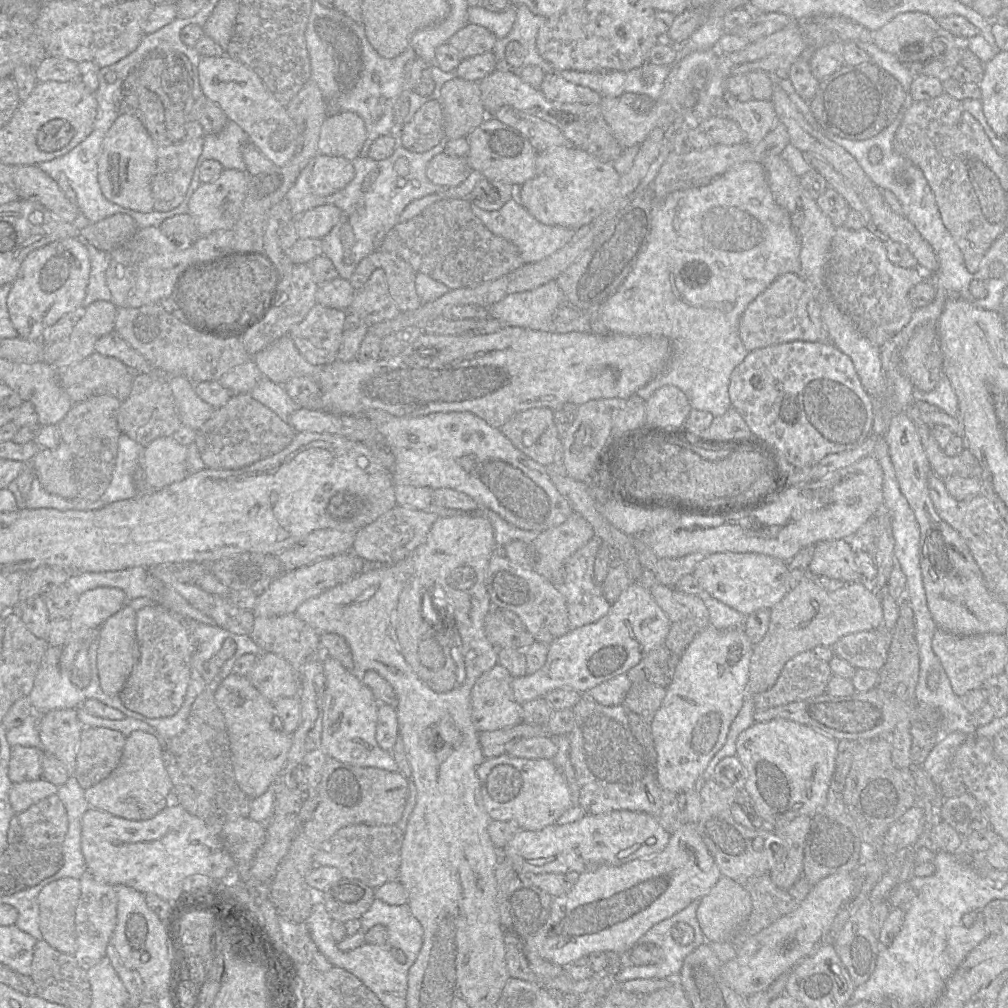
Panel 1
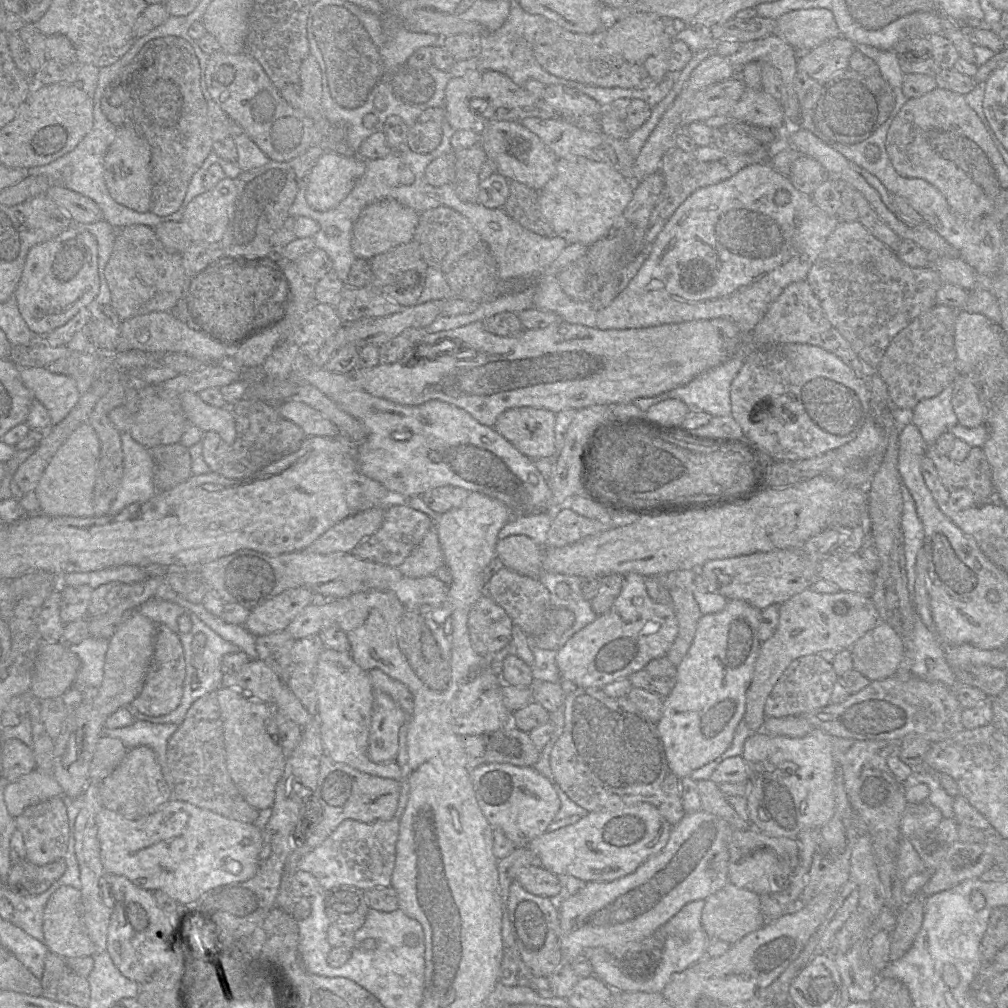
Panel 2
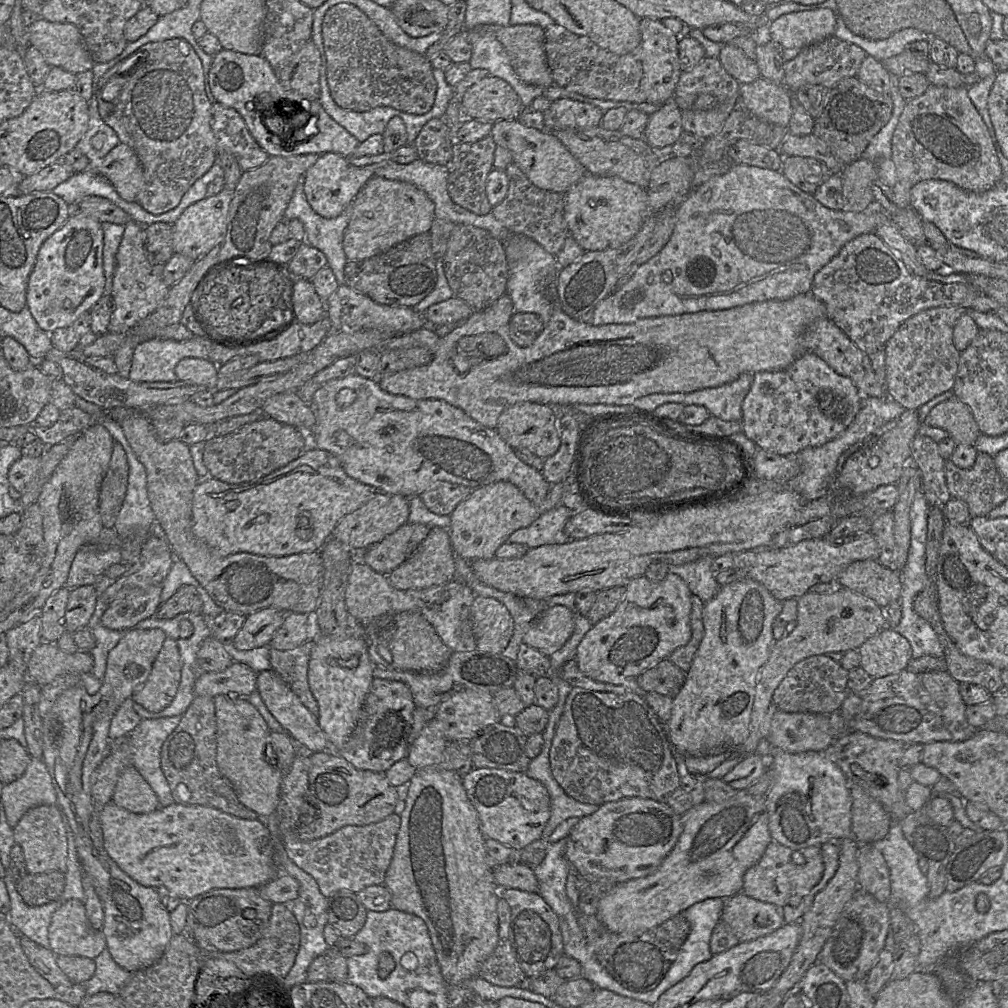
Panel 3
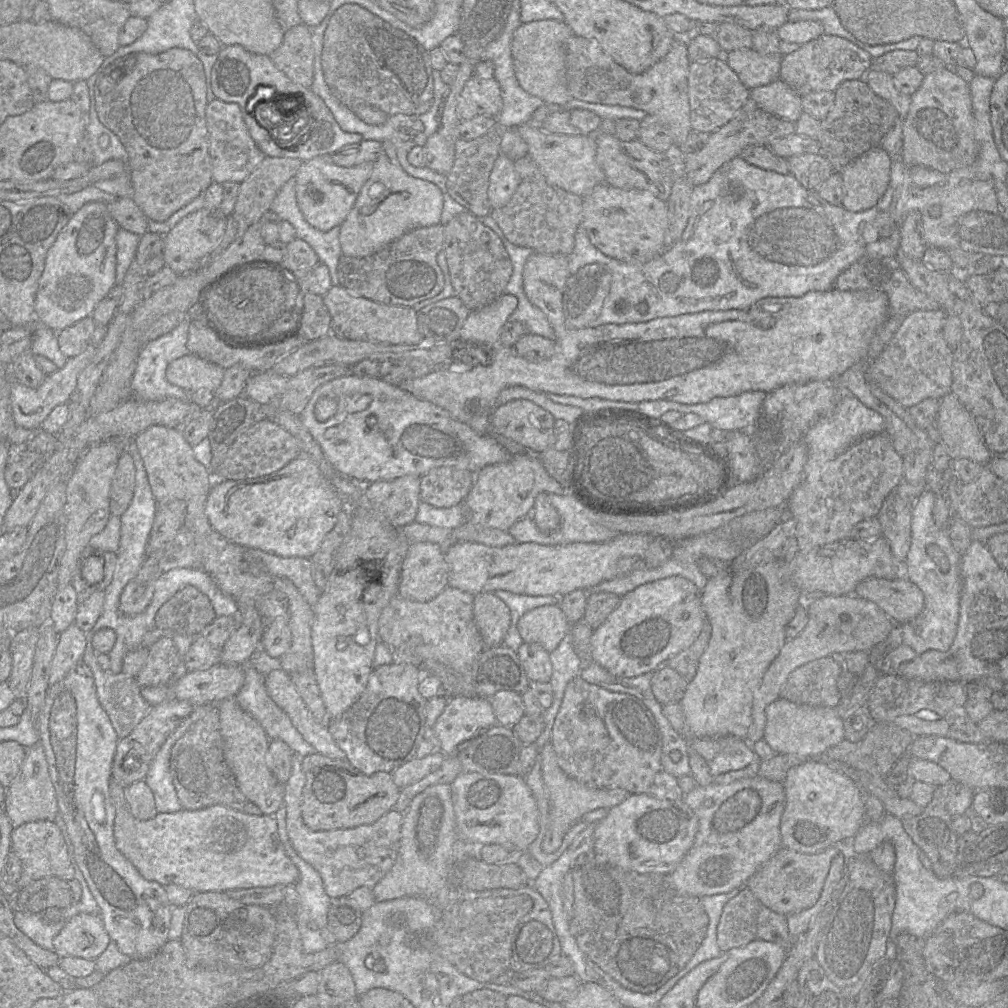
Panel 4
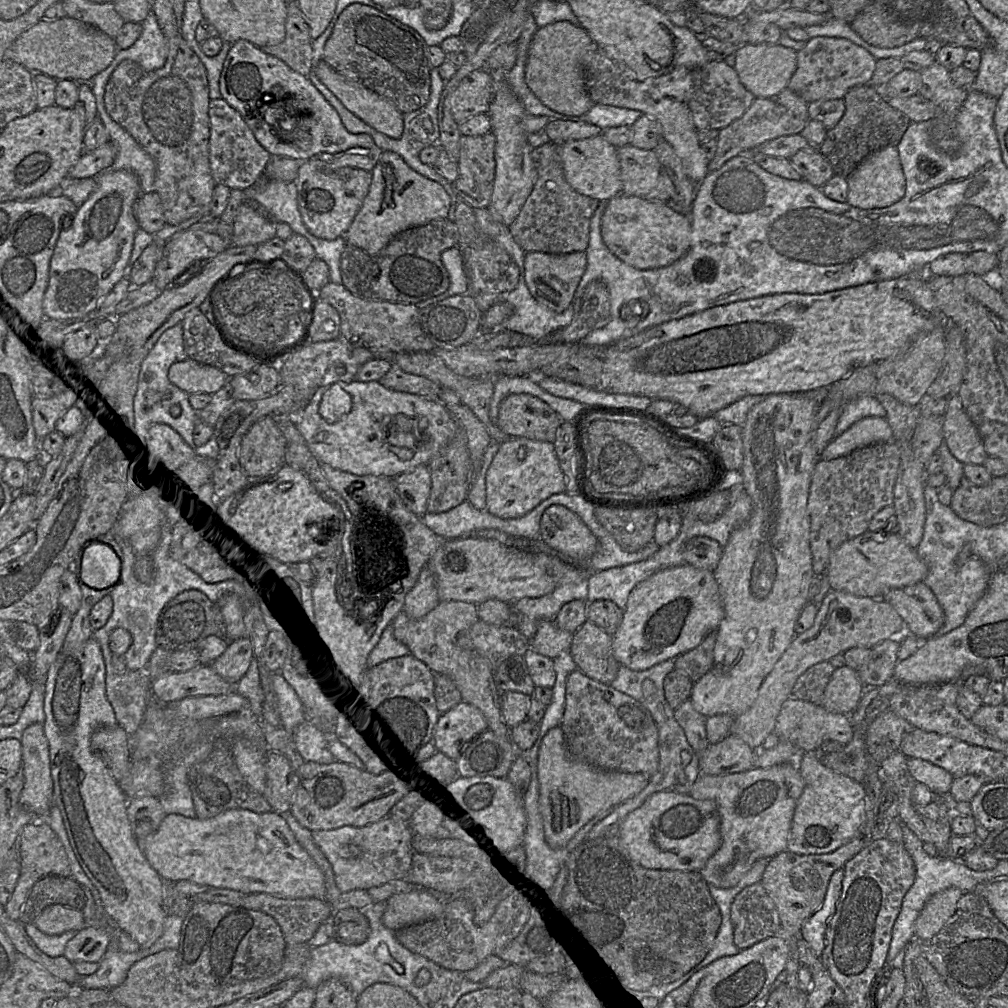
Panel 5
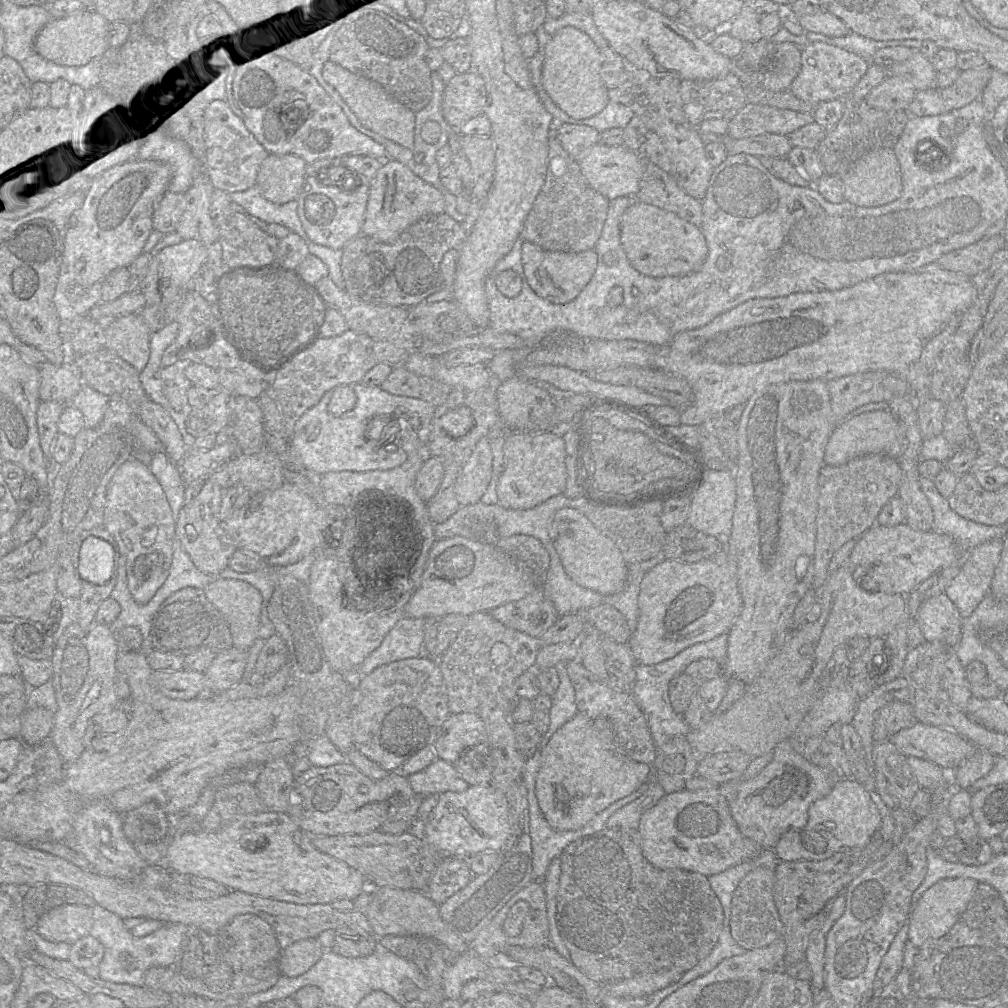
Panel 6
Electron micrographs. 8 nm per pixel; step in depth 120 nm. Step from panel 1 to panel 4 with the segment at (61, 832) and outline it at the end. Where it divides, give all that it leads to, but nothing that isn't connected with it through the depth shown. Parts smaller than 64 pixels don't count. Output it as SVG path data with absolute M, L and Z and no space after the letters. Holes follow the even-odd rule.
M38 820L20 825L12 831L11 846L11 851L17 855L22 865L19 889L48 876L56 876L65 881L74 879L66 842L54 821Z

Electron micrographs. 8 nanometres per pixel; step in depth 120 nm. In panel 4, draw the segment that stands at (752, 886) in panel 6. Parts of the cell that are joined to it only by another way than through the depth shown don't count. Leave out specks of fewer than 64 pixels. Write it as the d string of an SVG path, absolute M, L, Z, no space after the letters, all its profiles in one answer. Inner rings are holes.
M748 888L725 904L717 925L717 944L722 952L757 939L756 919L760 907L760 901Z

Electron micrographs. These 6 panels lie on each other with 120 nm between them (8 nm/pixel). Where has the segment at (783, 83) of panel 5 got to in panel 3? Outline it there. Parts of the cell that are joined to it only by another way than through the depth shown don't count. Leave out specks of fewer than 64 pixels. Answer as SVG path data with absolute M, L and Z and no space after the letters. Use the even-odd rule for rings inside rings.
M731 44L722 45L718 59L726 72L740 84L751 83L761 77L756 61Z

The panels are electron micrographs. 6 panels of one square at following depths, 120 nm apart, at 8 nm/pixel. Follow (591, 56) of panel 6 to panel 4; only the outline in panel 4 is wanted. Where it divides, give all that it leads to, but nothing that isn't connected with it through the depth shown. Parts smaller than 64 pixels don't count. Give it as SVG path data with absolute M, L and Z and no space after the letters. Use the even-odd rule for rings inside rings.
M538 20L520 25L513 33L511 53L515 76L524 91L546 103L564 105L574 99L567 88L564 43L572 36L564 21Z

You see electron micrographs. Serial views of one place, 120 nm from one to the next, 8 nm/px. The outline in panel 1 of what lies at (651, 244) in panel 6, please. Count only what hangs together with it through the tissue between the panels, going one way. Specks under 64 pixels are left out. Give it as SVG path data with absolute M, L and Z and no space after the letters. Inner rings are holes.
M558 146L538 152L534 176L520 186L520 204L542 224L578 230L597 217L616 197L620 175L612 163L603 163L596 157L574 146Z

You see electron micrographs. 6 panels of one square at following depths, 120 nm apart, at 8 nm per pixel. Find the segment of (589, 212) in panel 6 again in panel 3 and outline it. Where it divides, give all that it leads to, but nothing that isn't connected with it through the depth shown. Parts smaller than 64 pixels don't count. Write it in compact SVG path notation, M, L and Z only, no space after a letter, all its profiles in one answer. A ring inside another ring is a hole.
M514 163L509 164L505 172L509 188L504 200L493 207L494 217L511 233L531 238L546 252L556 256L570 235L564 218L565 193L551 192L536 187Z

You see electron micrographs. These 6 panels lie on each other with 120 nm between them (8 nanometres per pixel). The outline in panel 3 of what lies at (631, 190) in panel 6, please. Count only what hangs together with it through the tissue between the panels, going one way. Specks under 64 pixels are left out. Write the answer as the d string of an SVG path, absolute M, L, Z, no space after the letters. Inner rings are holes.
M500 120L493 124L490 135L497 146L508 149L512 163L528 177L536 187L557 193L566 193L585 174L586 169L568 151L561 141L548 130L528 127L517 120Z

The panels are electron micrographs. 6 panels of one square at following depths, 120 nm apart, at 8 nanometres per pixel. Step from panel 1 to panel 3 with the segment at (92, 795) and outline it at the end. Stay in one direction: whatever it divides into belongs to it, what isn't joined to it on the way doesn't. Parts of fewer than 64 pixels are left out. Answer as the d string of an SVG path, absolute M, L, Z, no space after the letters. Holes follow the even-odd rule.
M134 765L120 774L111 801L136 814L150 813L160 807L158 796Z

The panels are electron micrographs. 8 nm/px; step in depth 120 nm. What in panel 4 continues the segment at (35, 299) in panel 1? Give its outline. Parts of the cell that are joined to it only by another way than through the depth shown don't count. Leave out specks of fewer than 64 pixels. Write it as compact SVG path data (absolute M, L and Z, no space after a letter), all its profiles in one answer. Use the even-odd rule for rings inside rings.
M89 202L71 215L46 255L35 298L34 315L39 324L58 333L92 315L98 303L116 284L116 235L118 230L119 226L108 210L108 203Z

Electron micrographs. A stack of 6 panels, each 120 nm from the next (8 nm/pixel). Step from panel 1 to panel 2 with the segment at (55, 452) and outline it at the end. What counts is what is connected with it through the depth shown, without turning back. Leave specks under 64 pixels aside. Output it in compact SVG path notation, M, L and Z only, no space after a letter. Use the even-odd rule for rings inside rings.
M87 423L81 424L52 456L39 479L34 492L40 503L40 512L53 517L94 516L93 490L99 456L100 441L95 430Z

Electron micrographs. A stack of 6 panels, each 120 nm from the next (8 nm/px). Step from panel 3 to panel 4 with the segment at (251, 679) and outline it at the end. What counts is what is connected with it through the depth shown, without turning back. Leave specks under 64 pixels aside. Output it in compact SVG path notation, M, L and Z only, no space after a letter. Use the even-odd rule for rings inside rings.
M219 663L206 670L188 671L173 685L174 696L195 706L234 698L245 681L243 666Z

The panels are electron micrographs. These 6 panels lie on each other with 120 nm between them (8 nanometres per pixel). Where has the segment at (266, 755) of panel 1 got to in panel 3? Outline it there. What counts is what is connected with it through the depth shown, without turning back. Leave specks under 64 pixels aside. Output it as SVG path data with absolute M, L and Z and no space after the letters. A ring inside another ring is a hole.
M219 694L213 698L217 721L216 762L221 774L233 785L239 800L259 815L275 812L280 801L283 772L268 762L266 744L269 727L260 712L247 698L229 699Z

